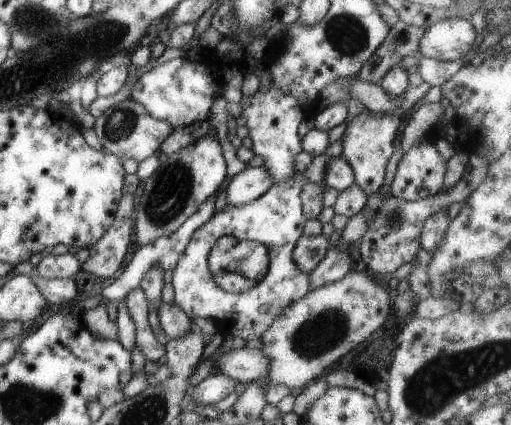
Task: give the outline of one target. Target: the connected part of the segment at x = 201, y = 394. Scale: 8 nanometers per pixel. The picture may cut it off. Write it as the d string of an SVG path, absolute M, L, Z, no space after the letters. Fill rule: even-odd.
M215 372L202 379L189 390L192 405L212 404L233 392L238 383L226 375Z

